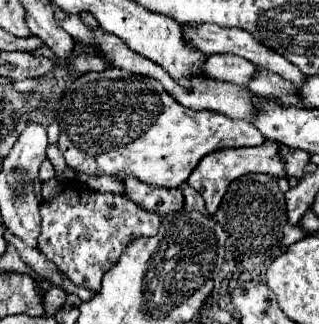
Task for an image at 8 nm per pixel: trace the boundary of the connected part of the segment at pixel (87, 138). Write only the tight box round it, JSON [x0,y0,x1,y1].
[59,70,265,188]

